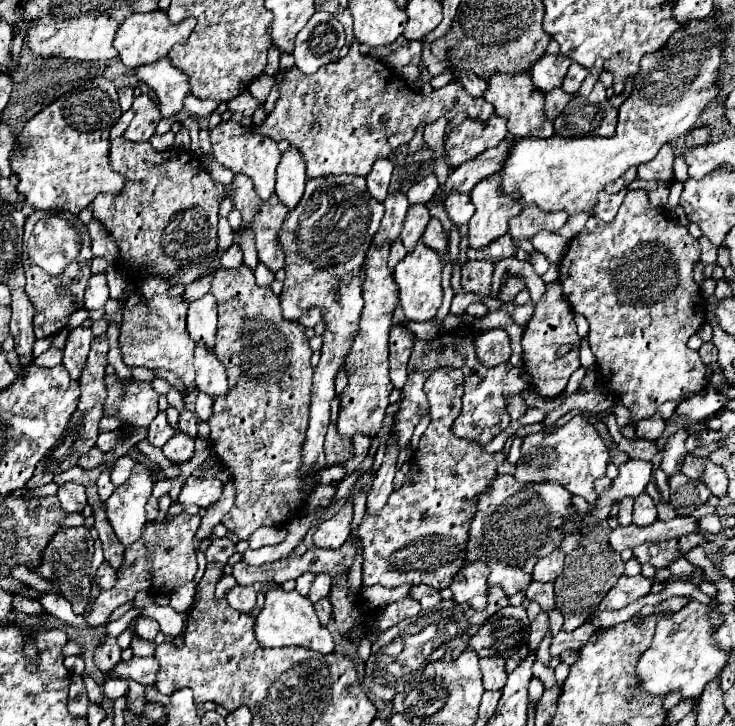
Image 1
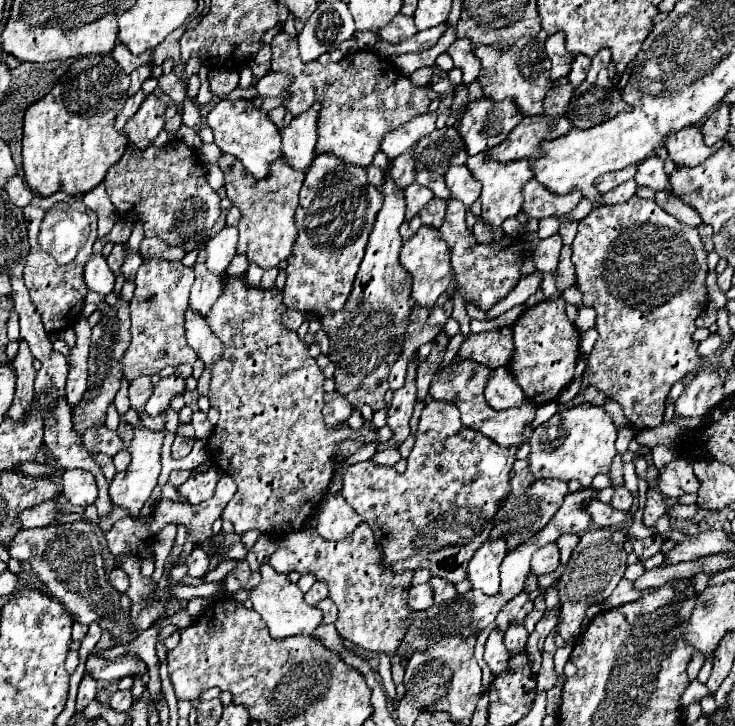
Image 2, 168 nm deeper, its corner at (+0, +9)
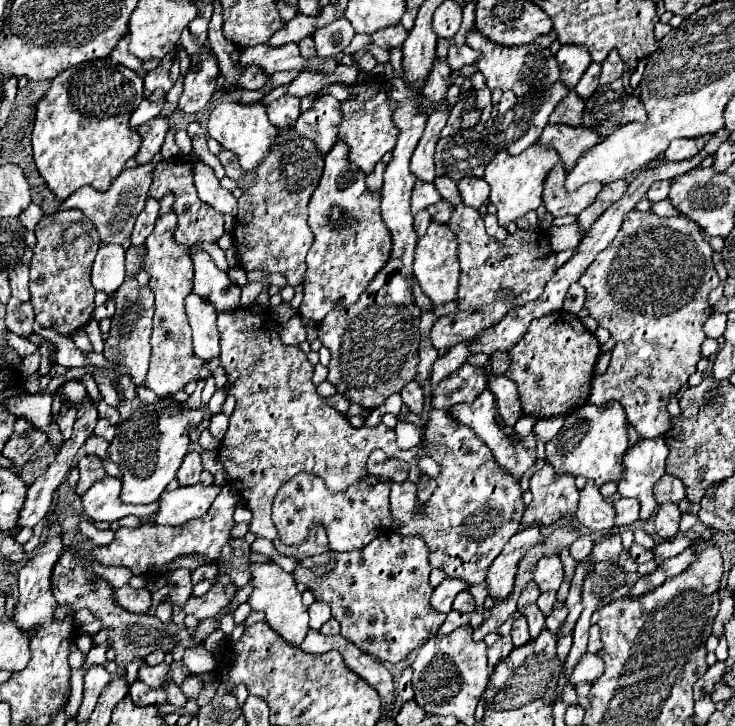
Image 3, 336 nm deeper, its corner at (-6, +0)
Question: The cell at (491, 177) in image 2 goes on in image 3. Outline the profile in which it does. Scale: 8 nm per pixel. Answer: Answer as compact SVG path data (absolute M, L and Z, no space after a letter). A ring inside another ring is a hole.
M530 146L518 156L498 152L494 160L486 166L484 180L490 184L490 202L498 210L498 224L506 228L512 222L518 222L528 212L536 210L542 204L542 184L550 168L558 162L558 154L546 146Z

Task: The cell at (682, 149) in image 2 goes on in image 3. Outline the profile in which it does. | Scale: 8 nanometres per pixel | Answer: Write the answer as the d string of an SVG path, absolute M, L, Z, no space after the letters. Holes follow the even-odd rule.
M712 134L700 136L700 138L678 138L674 140L668 150L666 150L666 160L670 162L682 162L682 160L690 160L692 156L700 154L702 148L706 146L706 142L712 138Z

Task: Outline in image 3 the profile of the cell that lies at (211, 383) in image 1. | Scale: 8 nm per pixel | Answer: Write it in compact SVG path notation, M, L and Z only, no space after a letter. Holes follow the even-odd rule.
M190 294L186 298L186 314L192 326L192 344L194 354L202 360L212 360L220 356L220 344L218 344L218 330L216 330L216 312L196 294Z

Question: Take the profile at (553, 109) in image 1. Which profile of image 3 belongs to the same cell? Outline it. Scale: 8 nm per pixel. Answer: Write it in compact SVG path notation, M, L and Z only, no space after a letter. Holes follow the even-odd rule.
M570 90L568 96L562 100L562 104L558 104L556 110L550 114L550 124L578 126L582 124L582 110L584 110L584 100L574 90Z

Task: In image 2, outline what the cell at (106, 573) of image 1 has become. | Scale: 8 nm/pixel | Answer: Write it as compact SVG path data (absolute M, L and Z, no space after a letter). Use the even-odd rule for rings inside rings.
M120 567L112 569L112 573L110 573L110 581L112 581L112 587L114 587L116 591L120 591L120 593L126 593L128 587L130 587L130 583L128 583L128 575L126 575Z

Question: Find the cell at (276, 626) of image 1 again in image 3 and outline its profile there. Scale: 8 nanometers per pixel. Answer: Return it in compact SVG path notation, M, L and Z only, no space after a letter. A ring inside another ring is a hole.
M274 562L252 564L252 582L254 582L254 590L248 598L250 608L252 610L262 610L266 614L268 626L278 636L282 636L282 640L286 640L292 646L300 646L304 636L308 634L310 626L308 626L308 608L302 604L302 596L296 590L296 582L294 582L292 574L284 572Z

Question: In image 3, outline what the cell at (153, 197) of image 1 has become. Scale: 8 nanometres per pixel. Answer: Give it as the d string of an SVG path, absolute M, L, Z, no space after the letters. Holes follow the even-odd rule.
M178 162L156 164L148 196L162 200L162 196L168 192L174 192L174 198L176 198L174 200L174 214L178 216L178 224L174 230L176 244L192 246L192 244L200 244L200 242L216 242L224 234L224 214L216 212L210 204L202 202L196 194L196 188L192 182L192 164L178 164Z

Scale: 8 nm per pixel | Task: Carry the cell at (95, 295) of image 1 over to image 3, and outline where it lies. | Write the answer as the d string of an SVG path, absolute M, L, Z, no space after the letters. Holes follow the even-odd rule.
M100 244L100 250L92 264L92 276L90 276L94 290L112 296L124 282L124 276L126 276L124 248Z

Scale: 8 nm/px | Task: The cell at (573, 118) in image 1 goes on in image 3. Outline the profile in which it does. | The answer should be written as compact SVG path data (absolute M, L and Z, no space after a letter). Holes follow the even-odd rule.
M622 80L598 88L588 100L582 114L582 126L594 130L600 138L616 132L628 122L646 122L646 110L640 98L624 90Z

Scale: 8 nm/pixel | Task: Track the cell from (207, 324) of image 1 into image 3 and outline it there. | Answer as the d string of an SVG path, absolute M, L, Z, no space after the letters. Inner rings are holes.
M198 250L192 254L194 262L194 294L206 298L216 312L240 308L240 286L220 270L208 252Z

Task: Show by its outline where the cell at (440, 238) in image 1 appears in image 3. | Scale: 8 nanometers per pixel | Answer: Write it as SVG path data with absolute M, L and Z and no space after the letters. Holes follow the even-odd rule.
M440 200L438 204L434 204L434 206L428 208L432 220L438 222L438 224L448 224L448 220L452 216L452 210L454 210L454 206L450 202L446 202L446 200Z

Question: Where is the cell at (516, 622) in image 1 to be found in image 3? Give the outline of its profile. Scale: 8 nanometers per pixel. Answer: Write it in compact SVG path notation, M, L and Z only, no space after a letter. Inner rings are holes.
M544 592L540 598L538 598L538 608L542 610L542 614L544 616L548 616L550 612L552 612L552 606L554 606L554 602L556 602L556 592Z

